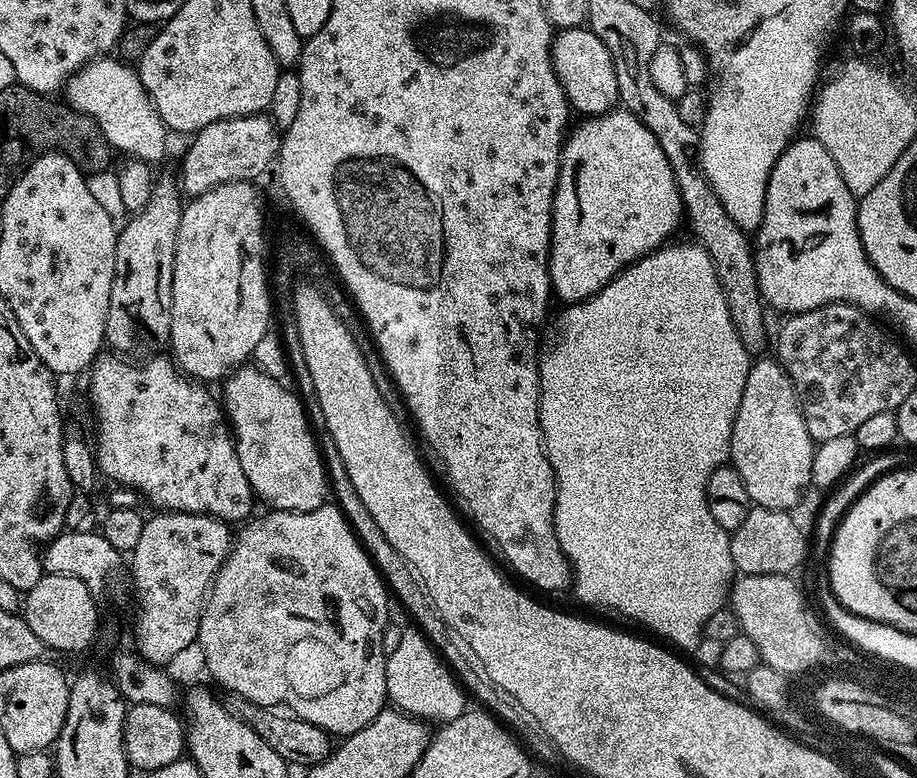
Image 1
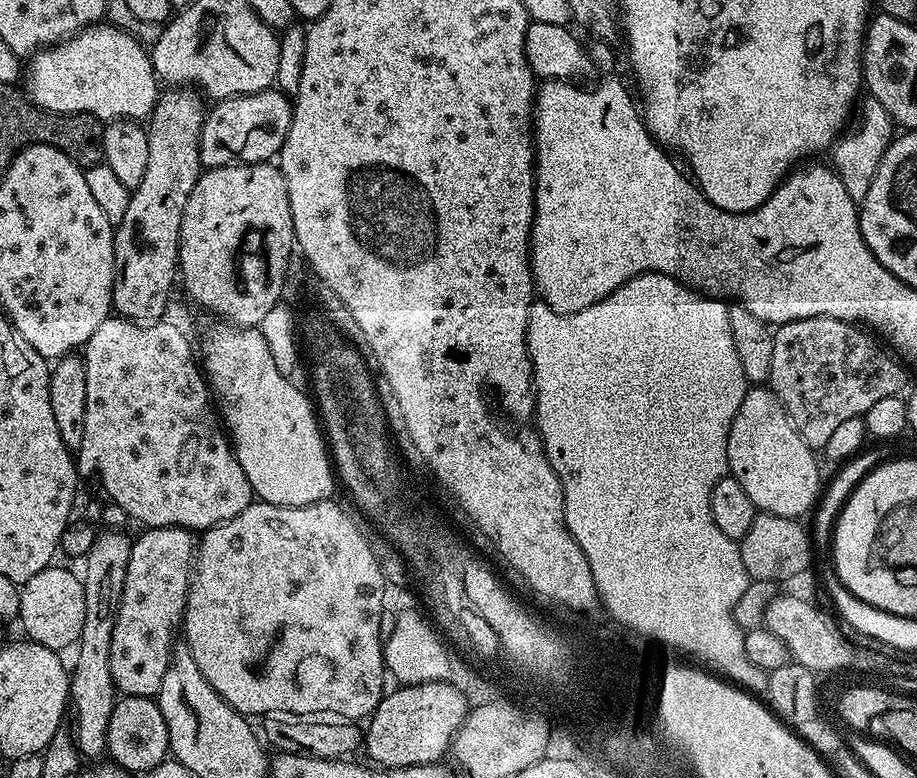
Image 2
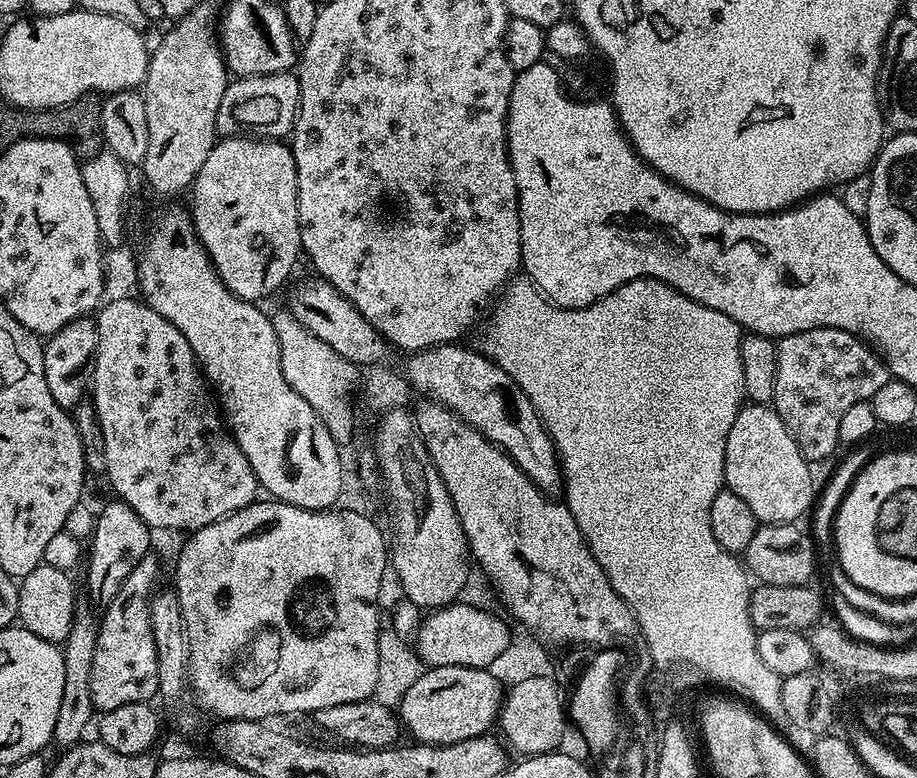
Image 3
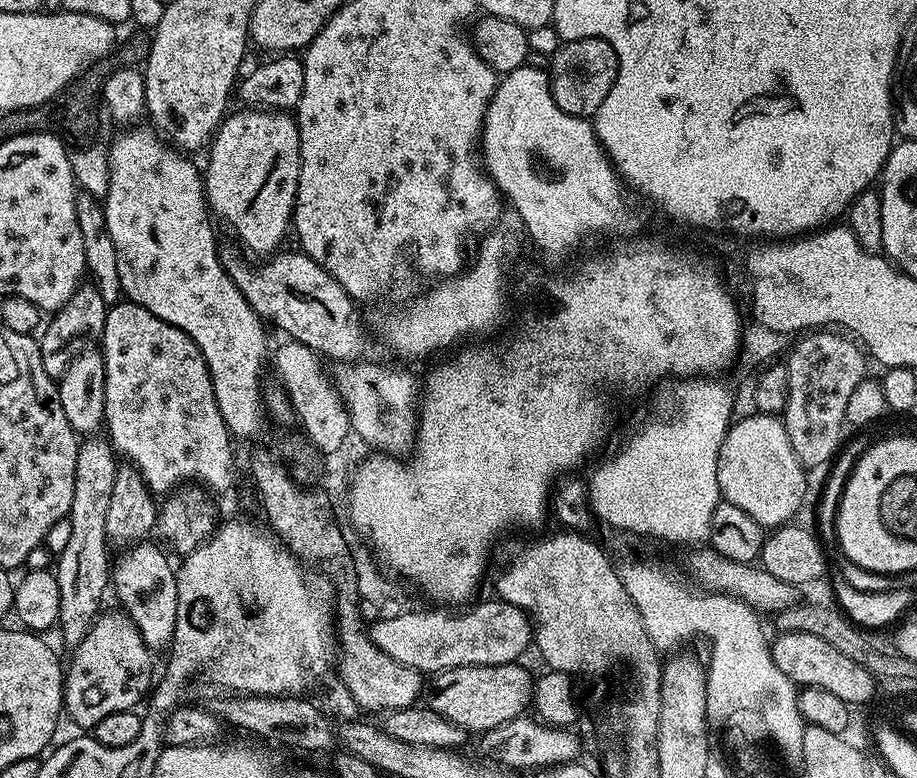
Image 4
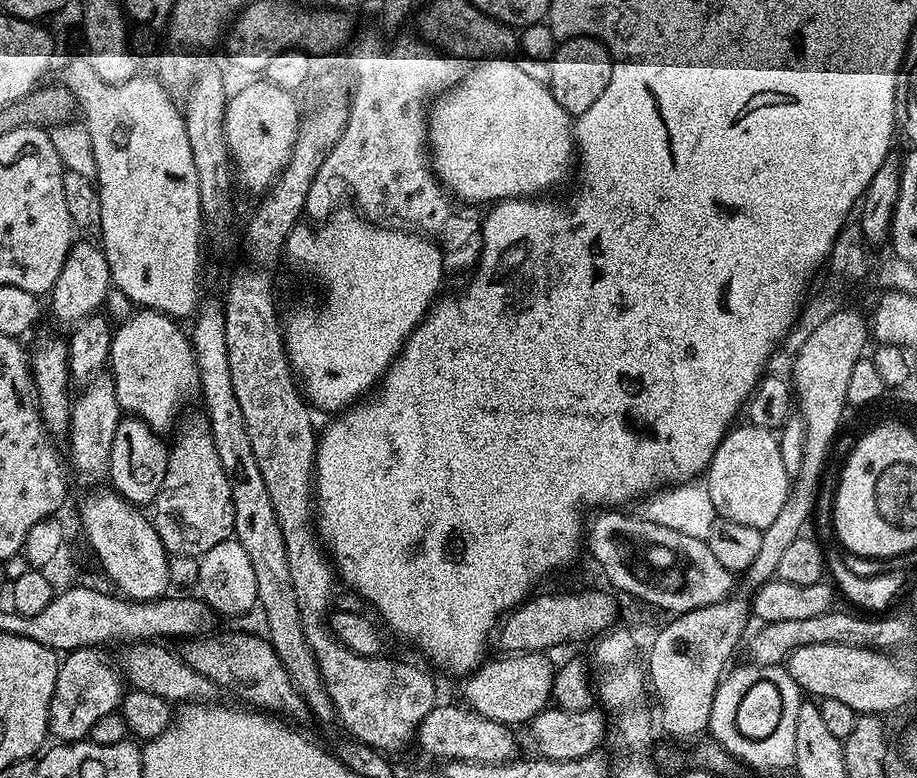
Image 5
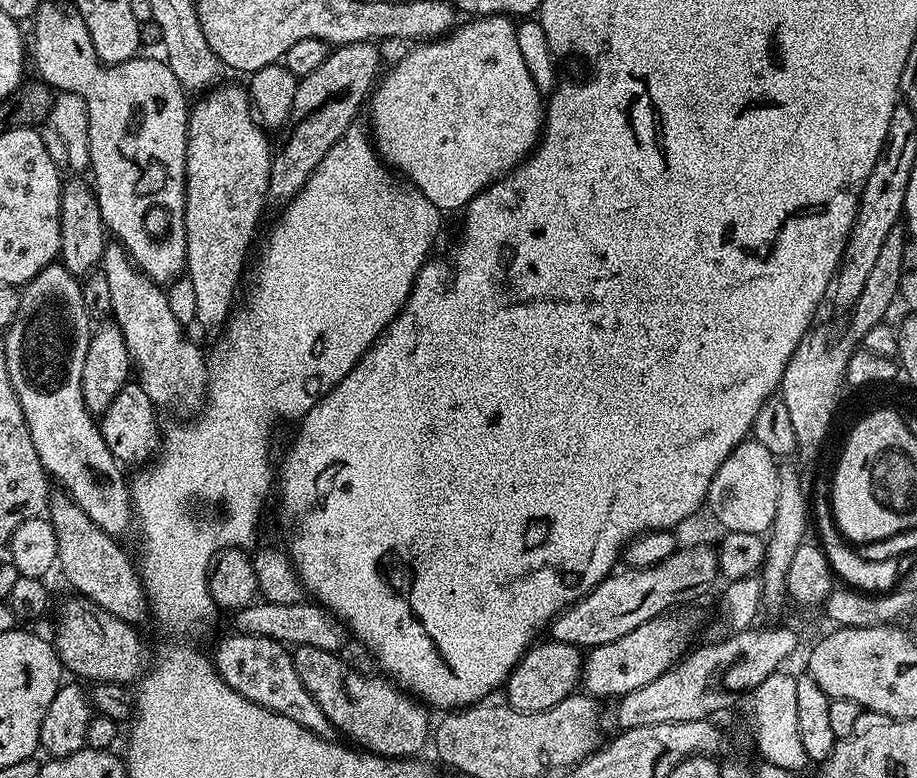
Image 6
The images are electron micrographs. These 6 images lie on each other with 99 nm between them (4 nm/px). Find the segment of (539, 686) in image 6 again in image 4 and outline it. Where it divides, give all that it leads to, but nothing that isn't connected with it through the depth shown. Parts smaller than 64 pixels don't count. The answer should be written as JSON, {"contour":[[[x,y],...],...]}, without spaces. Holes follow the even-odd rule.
{"contour":[[[513,662],[494,666],[466,666],[435,673],[433,680],[436,681],[433,684],[431,681],[432,697],[426,700],[427,707],[468,734],[483,734],[494,726],[502,726],[515,716],[525,715],[532,704],[534,676],[522,665]]]}

